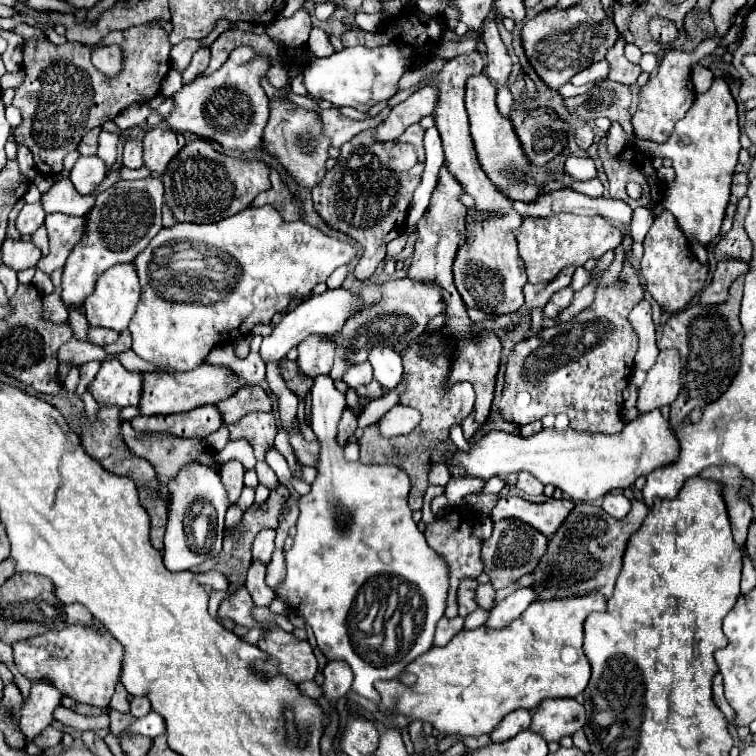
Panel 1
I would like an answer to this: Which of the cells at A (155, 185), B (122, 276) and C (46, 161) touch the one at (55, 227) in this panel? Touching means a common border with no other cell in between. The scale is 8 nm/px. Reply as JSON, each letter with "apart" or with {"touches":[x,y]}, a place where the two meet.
{"A":{"touches":[76,242]},"B":"apart","C":"apart"}

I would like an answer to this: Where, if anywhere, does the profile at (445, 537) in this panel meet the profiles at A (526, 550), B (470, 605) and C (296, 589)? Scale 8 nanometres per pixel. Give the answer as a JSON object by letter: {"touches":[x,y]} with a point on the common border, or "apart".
{"A":{"touches":[481,556]},"B":{"touches":[458,590]},"C":{"touches":[448,567]}}

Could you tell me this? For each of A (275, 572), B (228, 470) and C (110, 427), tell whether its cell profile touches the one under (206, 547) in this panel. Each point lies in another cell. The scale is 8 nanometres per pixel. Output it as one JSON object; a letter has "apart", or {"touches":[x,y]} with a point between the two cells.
{"A":"apart","B":{"touches":[223,488]},"C":{"touches":[167,515]}}

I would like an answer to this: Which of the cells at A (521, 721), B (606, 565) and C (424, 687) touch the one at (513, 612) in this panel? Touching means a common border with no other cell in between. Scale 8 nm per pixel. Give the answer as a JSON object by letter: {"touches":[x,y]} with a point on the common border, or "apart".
{"A":"apart","B":{"touches":[534,591]},"C":{"touches":[511,621]}}

